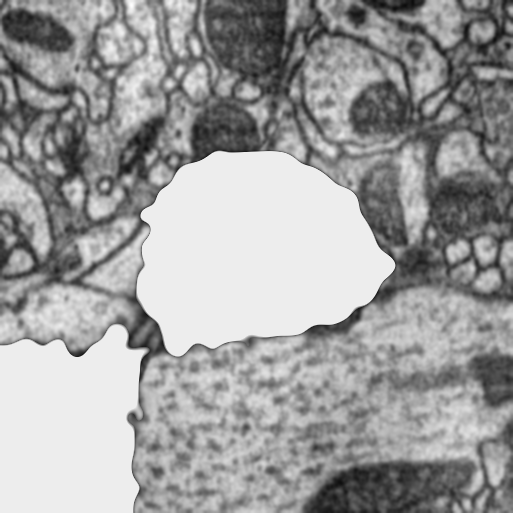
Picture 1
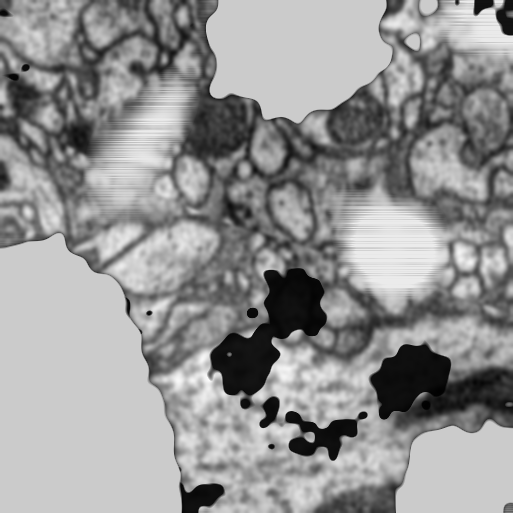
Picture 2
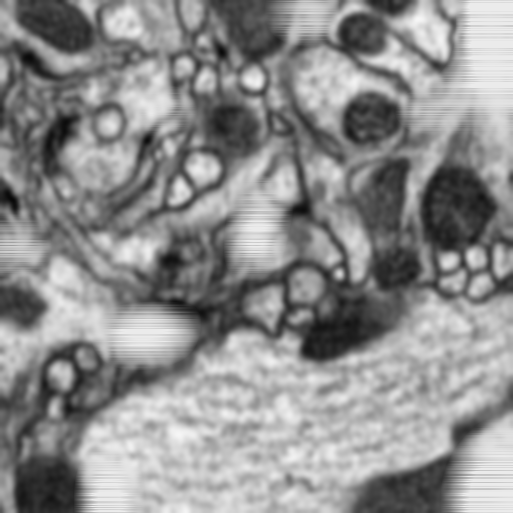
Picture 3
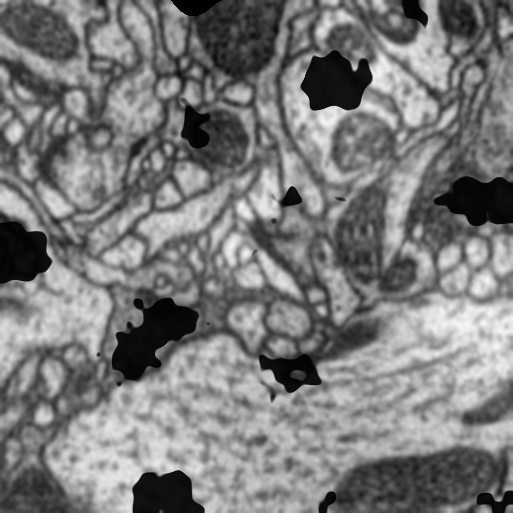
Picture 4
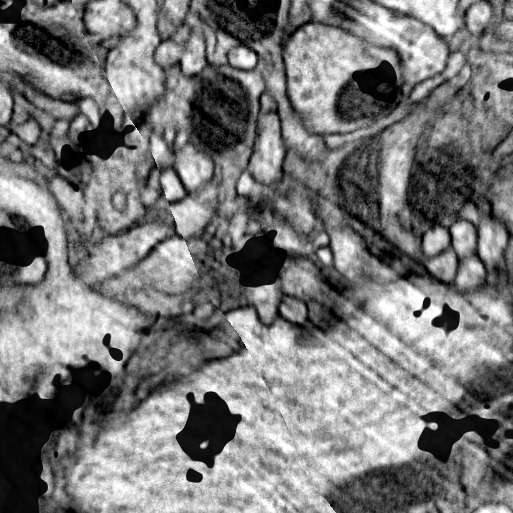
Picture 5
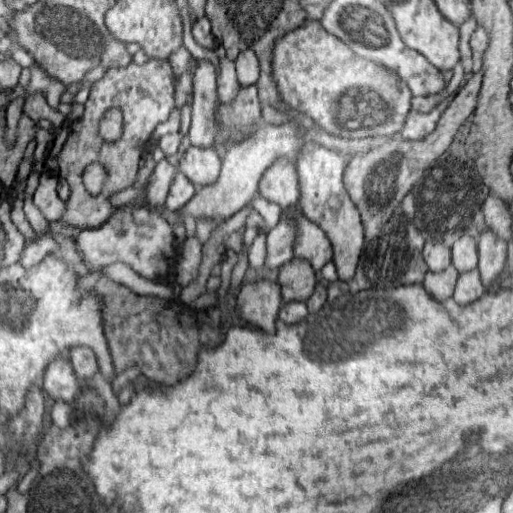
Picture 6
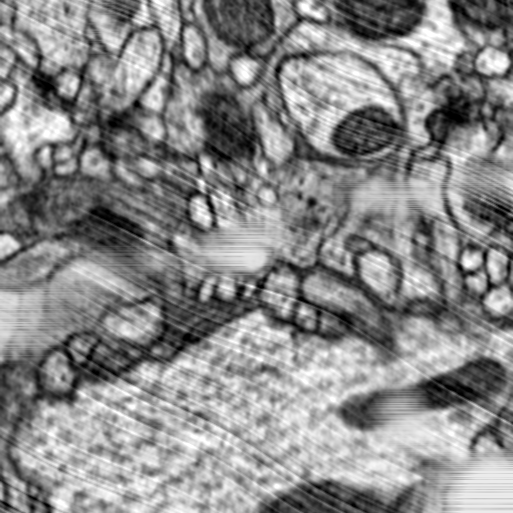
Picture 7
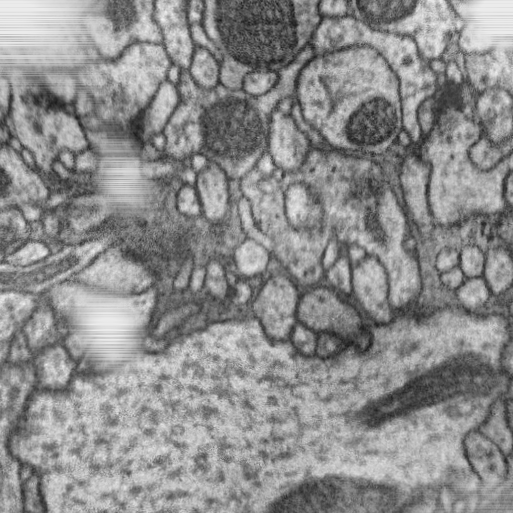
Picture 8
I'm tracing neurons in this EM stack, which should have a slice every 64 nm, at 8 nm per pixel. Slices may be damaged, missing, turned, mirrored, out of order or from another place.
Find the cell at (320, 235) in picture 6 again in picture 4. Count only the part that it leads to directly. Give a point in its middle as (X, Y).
(317, 294)

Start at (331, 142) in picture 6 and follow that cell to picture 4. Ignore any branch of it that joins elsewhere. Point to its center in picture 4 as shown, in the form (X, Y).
(161, 228)

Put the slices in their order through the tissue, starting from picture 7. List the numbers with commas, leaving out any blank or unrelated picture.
7, 8, 2, 1, 5, 4, 3, 6

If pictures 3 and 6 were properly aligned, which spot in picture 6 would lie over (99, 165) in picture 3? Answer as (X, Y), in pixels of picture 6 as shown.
(99, 167)

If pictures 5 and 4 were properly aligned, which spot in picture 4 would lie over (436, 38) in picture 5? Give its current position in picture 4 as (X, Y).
(429, 93)

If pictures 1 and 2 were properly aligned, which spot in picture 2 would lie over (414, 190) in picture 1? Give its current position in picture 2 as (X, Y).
(392, 195)

